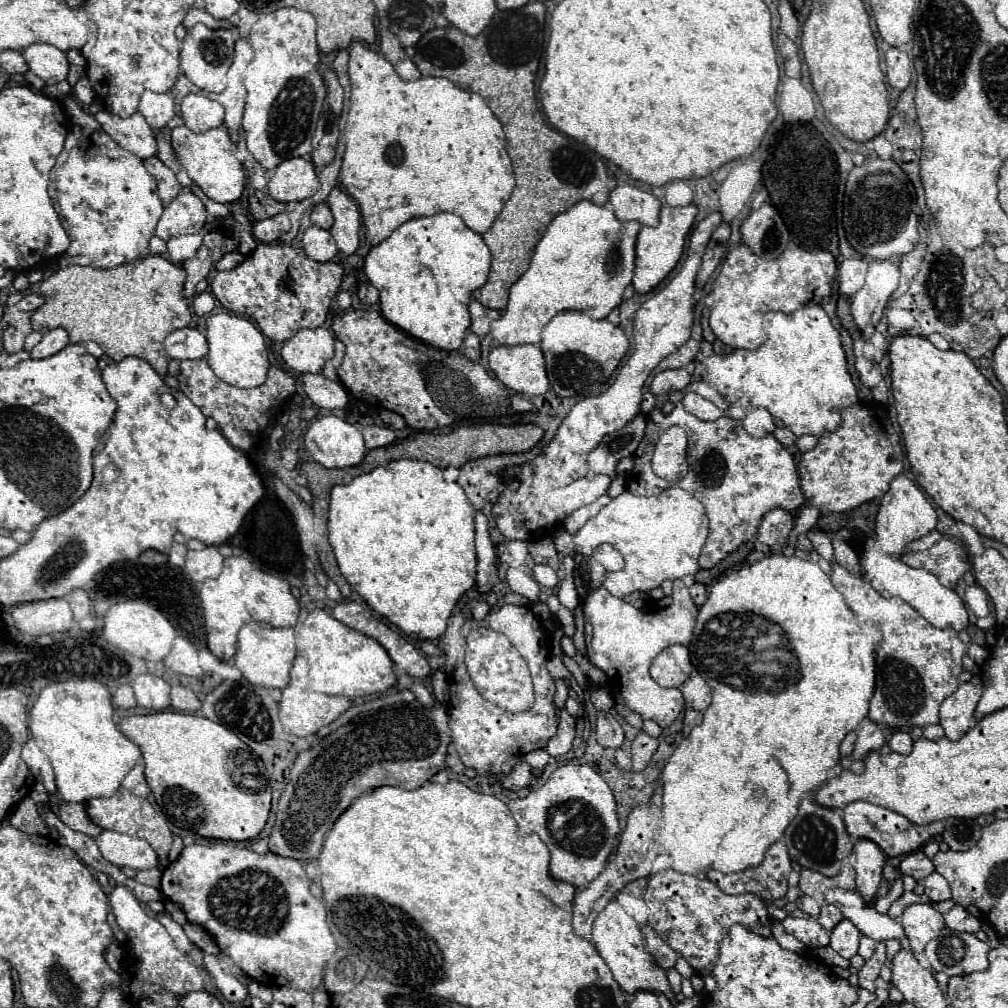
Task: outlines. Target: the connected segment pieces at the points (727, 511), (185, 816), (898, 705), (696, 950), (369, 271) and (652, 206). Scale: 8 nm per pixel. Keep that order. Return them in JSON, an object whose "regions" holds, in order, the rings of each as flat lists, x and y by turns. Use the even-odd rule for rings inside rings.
{"regions":[[[686,391,658,395,656,407,650,413,650,421,658,427,658,431,664,431,672,425,682,425,686,429,688,473,682,479,682,489,692,493,706,507,710,533,698,561,702,569,712,569,744,541,754,538,760,521,768,511,794,511,804,505,804,495,795,458,774,435,756,439,744,431,744,423,740,419,732,419,728,415,716,421,700,421,684,409,684,395],[662,401,674,401,676,409,670,415,662,415]],[[176,711,124,719,122,731,140,747,146,761,148,785,156,795,158,807,172,821,172,825,192,835,212,837,220,841,252,841,262,833,272,811,270,777,262,759,252,753,252,749,242,743,232,731,210,719]],[[832,563,832,583,860,619,870,619,882,631,878,647,878,687,870,703,870,719,882,727,906,727,938,723,940,703,960,685,966,645,952,629,932,627,902,599,884,599,866,579,860,579]],[[674,869,654,873,648,879,644,901,648,903,648,909,650,909,648,925,652,925,656,933,678,955,682,955,702,977,710,975,710,971,714,969,720,941,724,939,724,935,732,925,742,925,742,927,748,927,748,931,752,933,772,937,772,923,766,915,766,909,760,897,752,893,726,895,712,881,700,879,696,875,686,875]],[[436,213,432,217,406,221,386,241,374,245,364,258,364,273,367,281,380,291,380,307,390,323,438,349,458,351,470,329,468,305,472,301,472,291,488,281,490,251,482,235,468,229,458,215]],[[622,183,616,189,612,189,608,205,612,207,612,213,620,221,634,219,640,221,642,225,656,225,662,207,658,197,630,183]]]}

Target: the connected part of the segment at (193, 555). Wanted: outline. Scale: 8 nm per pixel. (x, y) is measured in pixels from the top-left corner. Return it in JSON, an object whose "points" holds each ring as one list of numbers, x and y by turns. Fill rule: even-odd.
{"points":[[204,547,202,551,188,551,186,557,186,573,196,583,204,583,204,579,214,579,220,575,224,565,224,557,218,547]]}

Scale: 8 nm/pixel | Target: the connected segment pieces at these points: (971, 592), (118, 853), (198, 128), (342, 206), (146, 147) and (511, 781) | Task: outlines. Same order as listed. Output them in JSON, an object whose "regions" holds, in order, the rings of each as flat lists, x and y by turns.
{"regions":[[[978,585,966,589,964,601,966,601,970,613,974,613,976,617,986,617,986,615,990,613,990,601,988,601,988,595,986,595,984,589,978,587]],[[102,829,94,841,100,847,102,857,116,867,132,867,136,871,156,867,156,853,144,839]],[[202,93,186,95,180,103,180,113,186,125,196,133,204,133,224,125,224,107,216,101,210,101]],[[334,187,328,197,328,207,334,217,334,227,330,229,336,239,338,251,343,255,351,255,360,243,360,209,358,203,340,187]],[[104,109,96,113,96,121,126,151,132,151,134,155,142,159,152,157,156,153,154,129,146,123,146,119,140,113,134,113,126,119,118,119,110,111]],[[518,763,514,767,514,771,510,775,506,775,506,779,502,781,502,787,504,789,522,789,528,785,528,781,532,779,532,773,530,773,530,767,526,763]]]}

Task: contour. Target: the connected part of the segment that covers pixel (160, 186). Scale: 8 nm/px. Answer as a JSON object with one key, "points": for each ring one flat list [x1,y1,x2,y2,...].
{"points":[[158,157,146,159,144,167,156,179,156,193,158,193,160,201,164,201,164,203,172,201,182,191,182,185,176,181,174,171,170,167,166,167]]}

